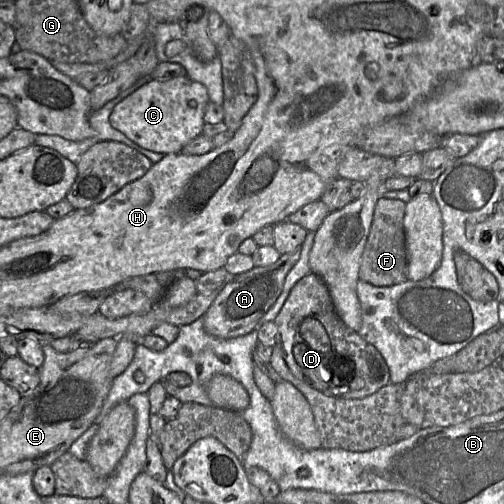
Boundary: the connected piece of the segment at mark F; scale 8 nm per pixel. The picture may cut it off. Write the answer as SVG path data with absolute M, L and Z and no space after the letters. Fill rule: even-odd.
M381 197L374 210L370 232L362 253L359 279L374 286L386 287L408 280L408 261L404 216L406 202Z

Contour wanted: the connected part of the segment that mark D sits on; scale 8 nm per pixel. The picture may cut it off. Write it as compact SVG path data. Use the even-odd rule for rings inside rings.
M310 273L301 278L292 288L273 322L277 326L279 344L288 367L295 377L308 385L333 397L358 399L369 396L390 383L390 371L383 355L339 318L328 287L319 276ZM340 359L347 359L352 363L352 371L348 375L340 372L338 368Z

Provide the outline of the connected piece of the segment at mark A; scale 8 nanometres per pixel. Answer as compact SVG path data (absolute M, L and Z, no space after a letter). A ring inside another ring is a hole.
M300 251L283 254L279 259L267 266L254 266L252 269L237 275L231 275L224 283L220 293L215 298L205 315L203 316L204 329L213 337L231 339L244 336L256 330L265 313L272 307L280 295L285 278L300 258Z

